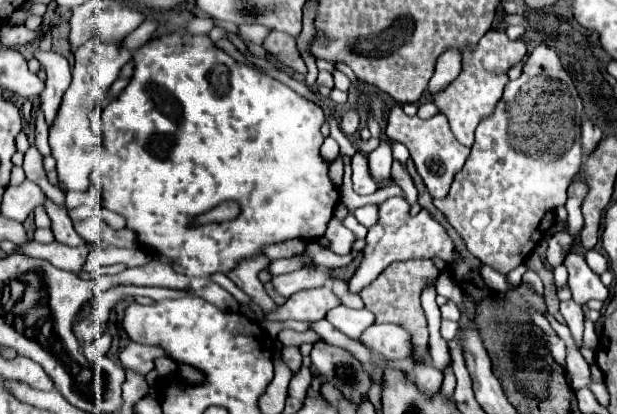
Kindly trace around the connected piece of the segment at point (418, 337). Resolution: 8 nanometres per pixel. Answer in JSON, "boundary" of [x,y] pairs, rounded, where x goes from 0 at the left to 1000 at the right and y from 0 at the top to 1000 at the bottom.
{"boundary":[[[643,630],[634,635],[598,693],[585,703],[585,722],[592,732],[592,746],[598,746],[608,761],[608,780],[640,780],[666,804],[666,833],[669,833],[669,877],[692,877],[695,872],[695,800],[692,800],[692,771],[682,742],[682,698],[692,669],[705,659],[705,645],[699,630]]]}

